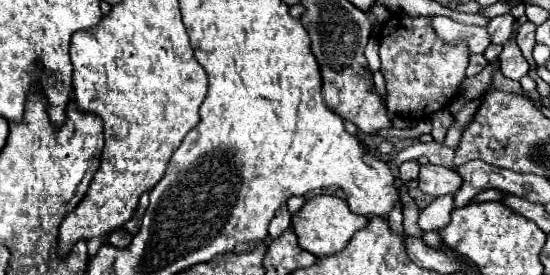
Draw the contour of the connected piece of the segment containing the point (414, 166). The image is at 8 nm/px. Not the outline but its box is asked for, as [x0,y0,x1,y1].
[400,161,418,181]

